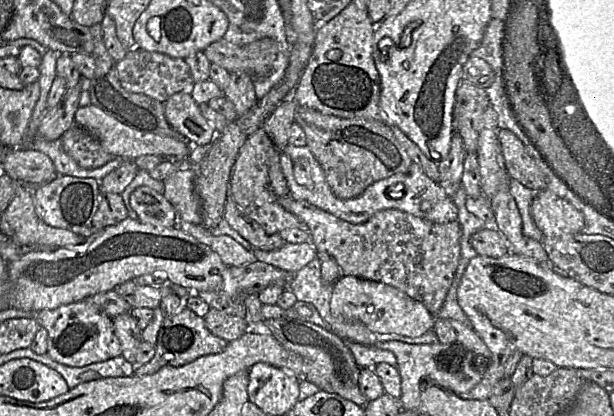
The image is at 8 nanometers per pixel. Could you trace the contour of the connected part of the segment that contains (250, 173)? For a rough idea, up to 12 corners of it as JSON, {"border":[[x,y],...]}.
{"border":[[262,128],[242,145],[229,193],[269,235],[301,228],[269,184],[271,153]]}

